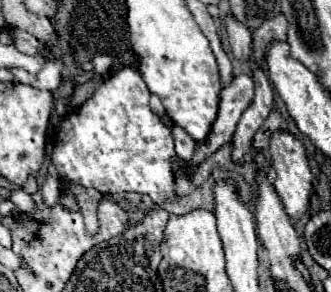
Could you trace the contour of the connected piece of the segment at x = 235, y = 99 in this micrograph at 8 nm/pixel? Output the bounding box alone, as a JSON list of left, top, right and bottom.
[192,75,254,165]

